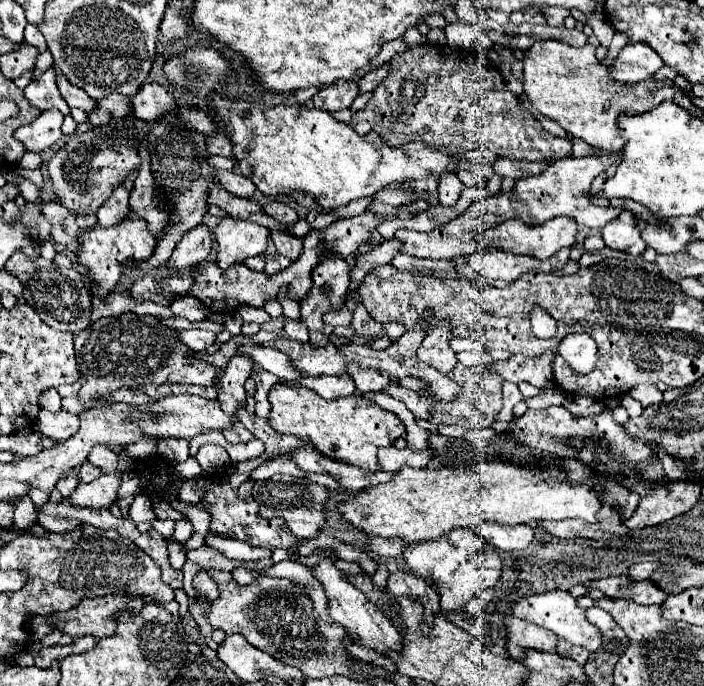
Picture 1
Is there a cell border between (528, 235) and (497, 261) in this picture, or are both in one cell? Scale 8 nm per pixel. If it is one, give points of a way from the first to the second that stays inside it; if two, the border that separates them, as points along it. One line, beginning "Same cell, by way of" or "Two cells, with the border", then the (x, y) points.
Two cells, with the border (500, 250), (511, 253), (526, 253), (540, 260), (545, 260), (559, 252), (562, 248), (571, 247)

